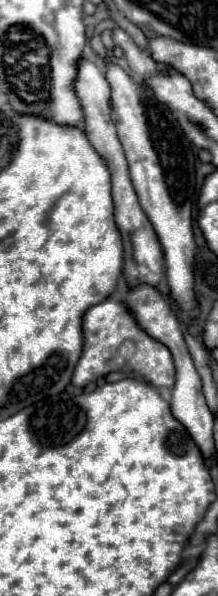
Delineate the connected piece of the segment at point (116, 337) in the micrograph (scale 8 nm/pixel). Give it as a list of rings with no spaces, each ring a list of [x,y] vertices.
[[[110,297],[104,303],[92,305],[84,315],[82,331],[84,331],[84,351],[72,375],[74,387],[84,387],[112,371],[136,371],[140,373],[140,377],[150,381],[154,387],[172,389],[174,363],[172,363],[170,349],[164,343],[152,339],[138,325],[138,321],[134,319],[132,311],[128,309],[124,301]]]

